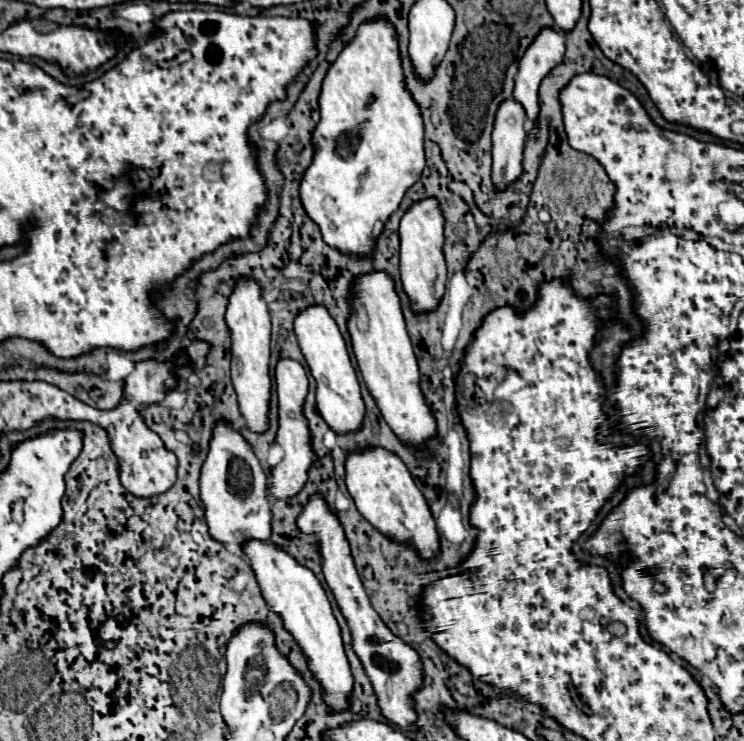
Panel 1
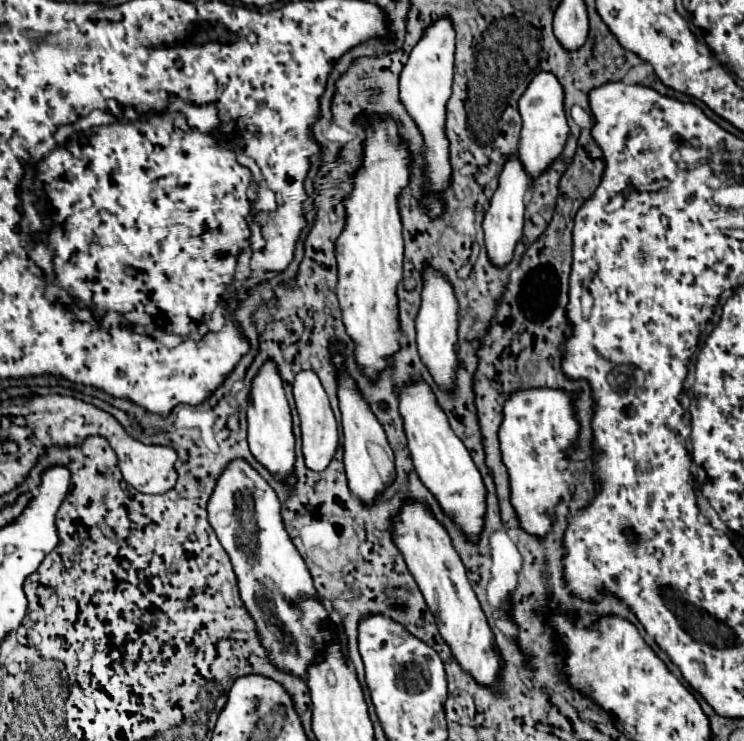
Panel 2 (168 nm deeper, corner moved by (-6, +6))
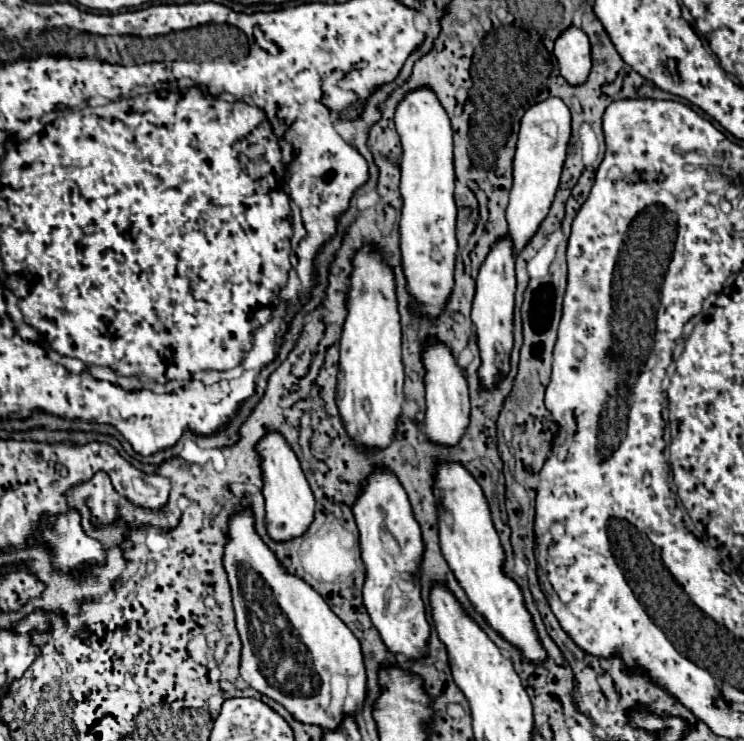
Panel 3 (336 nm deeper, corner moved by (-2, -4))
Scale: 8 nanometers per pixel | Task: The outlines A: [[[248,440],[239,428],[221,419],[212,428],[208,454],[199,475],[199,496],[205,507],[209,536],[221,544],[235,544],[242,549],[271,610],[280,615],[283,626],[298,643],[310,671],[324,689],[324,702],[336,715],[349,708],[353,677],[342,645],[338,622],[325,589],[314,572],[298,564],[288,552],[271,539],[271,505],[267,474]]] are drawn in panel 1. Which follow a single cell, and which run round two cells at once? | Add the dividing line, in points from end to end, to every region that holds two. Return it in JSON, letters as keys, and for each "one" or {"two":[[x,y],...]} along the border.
{"A":{"two":[[271,540],[261,542],[252,538],[245,542],[241,548]]}}

